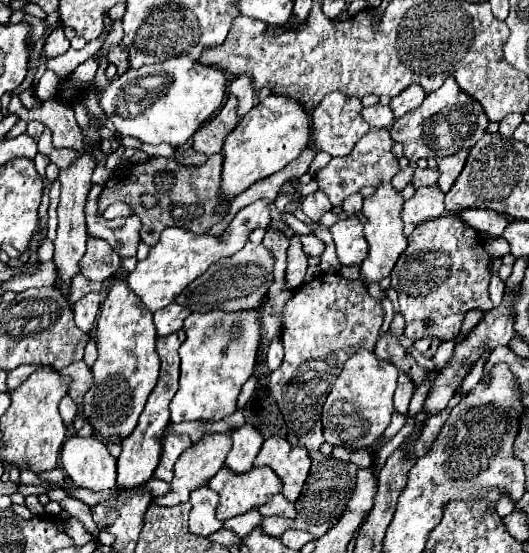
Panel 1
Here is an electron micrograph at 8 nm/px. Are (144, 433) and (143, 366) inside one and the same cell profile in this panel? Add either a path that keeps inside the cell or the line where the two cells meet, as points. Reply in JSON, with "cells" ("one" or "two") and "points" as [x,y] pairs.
{"cells":"two","points":[[121,444],[135,430],[149,394],[157,385],[161,365],[156,347],[158,337]]}

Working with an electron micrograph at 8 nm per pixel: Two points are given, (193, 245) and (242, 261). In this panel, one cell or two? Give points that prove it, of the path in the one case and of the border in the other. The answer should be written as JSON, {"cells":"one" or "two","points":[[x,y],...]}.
{"cells":"two","points":[[175,301],[175,296],[183,292],[193,280],[205,274],[217,260],[236,254],[249,241]]}

